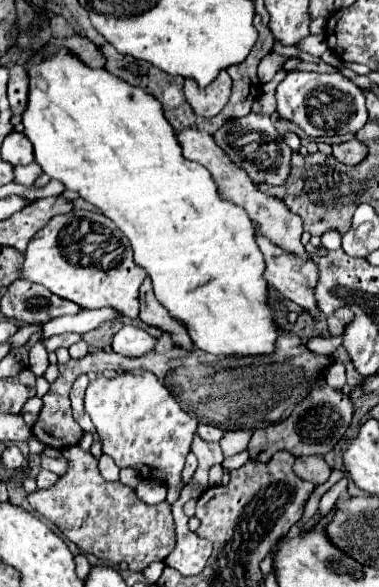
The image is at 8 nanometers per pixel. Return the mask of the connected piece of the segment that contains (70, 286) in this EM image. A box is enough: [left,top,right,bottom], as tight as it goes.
[21,210,147,320]

